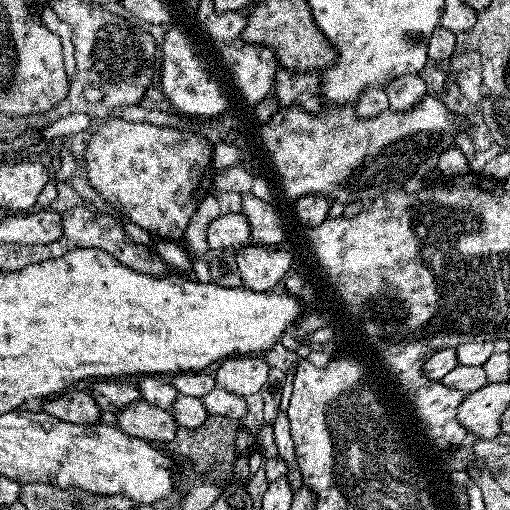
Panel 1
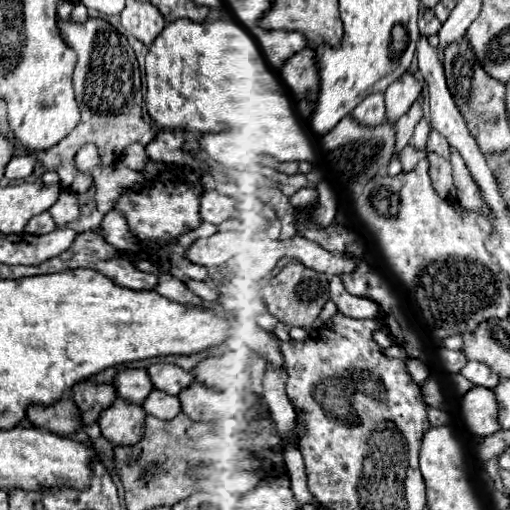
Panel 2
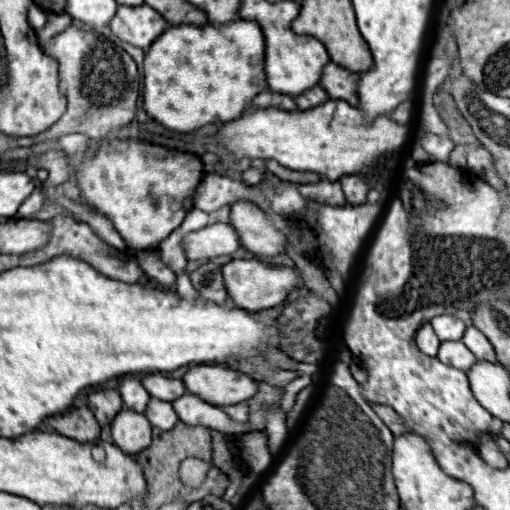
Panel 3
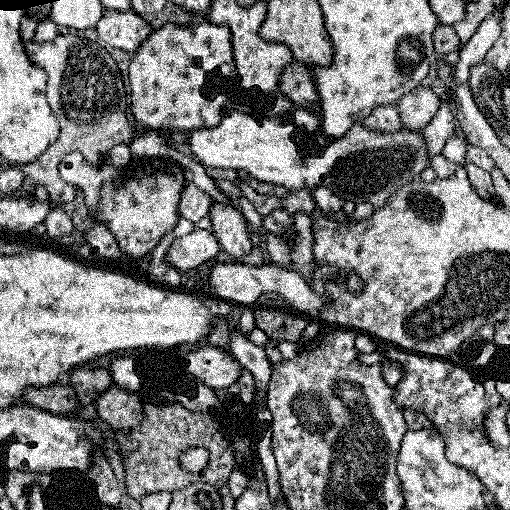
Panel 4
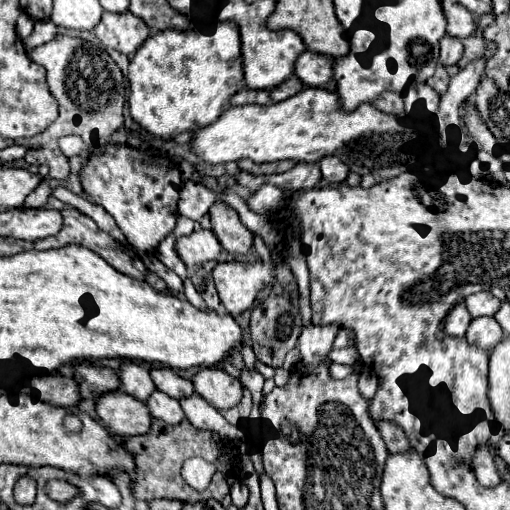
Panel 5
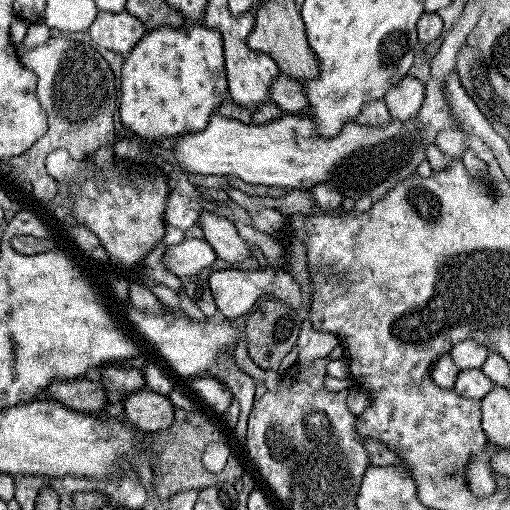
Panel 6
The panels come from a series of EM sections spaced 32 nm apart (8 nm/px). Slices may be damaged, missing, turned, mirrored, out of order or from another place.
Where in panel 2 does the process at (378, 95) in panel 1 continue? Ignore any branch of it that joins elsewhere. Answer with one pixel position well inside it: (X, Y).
(372, 110)

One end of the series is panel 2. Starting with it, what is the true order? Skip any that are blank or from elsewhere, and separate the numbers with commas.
2, 4, 6, 5, 3, 1

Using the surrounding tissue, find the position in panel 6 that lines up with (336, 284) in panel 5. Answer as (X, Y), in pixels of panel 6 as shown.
(336, 300)

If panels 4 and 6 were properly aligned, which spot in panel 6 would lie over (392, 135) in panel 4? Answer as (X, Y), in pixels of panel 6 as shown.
(384, 130)

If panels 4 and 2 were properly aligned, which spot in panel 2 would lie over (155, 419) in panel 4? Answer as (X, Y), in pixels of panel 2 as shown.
(158, 432)

